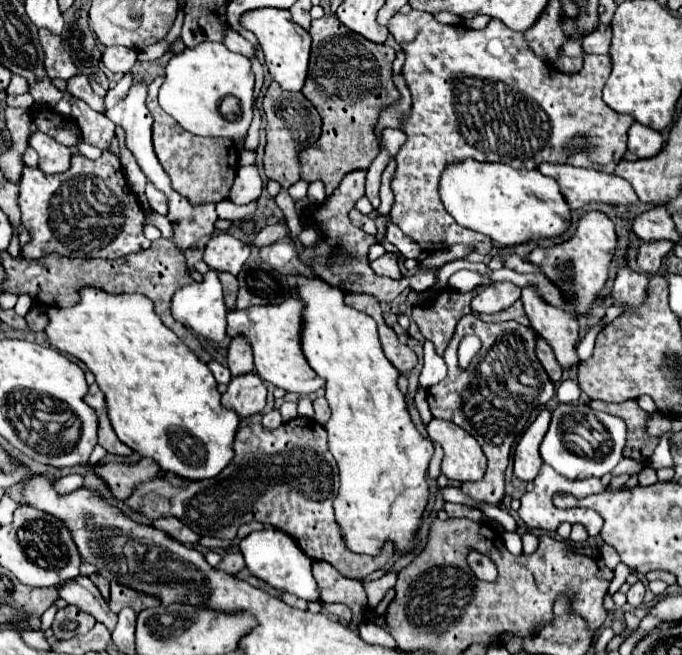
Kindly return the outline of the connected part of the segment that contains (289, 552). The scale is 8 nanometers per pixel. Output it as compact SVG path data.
M274 527L254 531L248 537L240 541L240 551L244 555L246 567L250 569L252 575L258 579L266 581L274 589L284 589L290 591L306 601L316 601L318 599L318 589L316 589L316 579L312 575L312 559L296 545L294 537L286 535L284 531L278 531Z

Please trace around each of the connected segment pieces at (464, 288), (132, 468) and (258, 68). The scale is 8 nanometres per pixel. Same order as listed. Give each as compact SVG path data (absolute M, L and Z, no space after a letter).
M458 271L448 279L450 289L456 289L460 293L474 291L476 287L484 287L490 283L488 275L480 275L478 271Z
M140 459L138 463L124 463L124 461L104 463L104 465L94 465L92 471L110 487L112 495L118 501L124 501L134 491L136 483L164 475L152 459Z
M256 57L250 59L250 62L255 75L254 99L256 99L263 85L264 71L262 64Z

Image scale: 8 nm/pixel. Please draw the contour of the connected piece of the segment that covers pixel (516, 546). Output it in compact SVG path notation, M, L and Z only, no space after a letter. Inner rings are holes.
M504 531L504 533L502 533L502 539L504 539L506 549L508 549L512 555L520 555L520 553L522 553L522 539L520 539L518 533L508 533L508 531Z

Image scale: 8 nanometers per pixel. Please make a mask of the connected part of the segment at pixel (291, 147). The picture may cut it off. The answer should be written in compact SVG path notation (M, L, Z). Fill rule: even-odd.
M272 83L264 95L264 111L266 111L266 153L264 153L264 173L268 179L282 185L282 195L286 189L300 179L300 167L296 167L298 153L310 145L314 145L322 133L322 117L314 109L312 103L302 93L284 91L278 83Z

